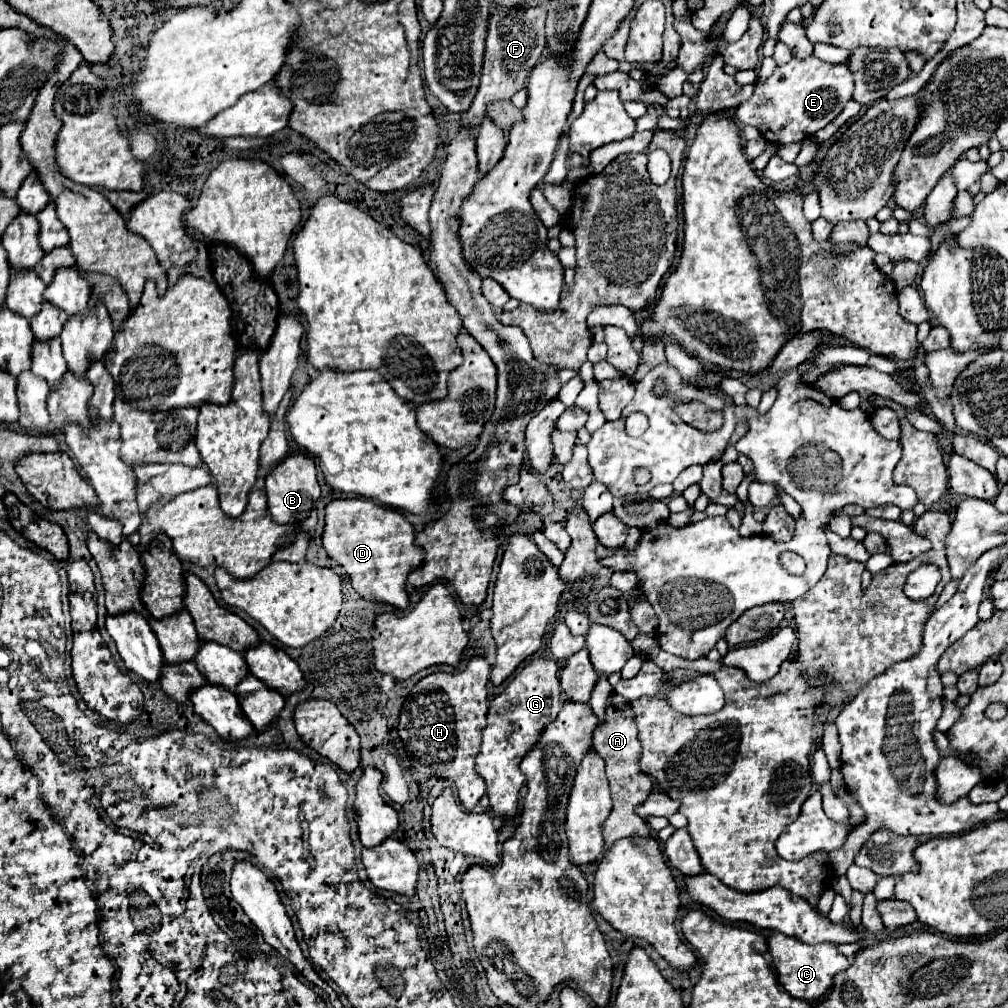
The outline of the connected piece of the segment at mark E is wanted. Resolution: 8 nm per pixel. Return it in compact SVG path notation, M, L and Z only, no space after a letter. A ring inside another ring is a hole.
M808 56L804 60L792 58L786 66L778 66L766 82L756 82L752 98L742 102L742 106L738 106L736 118L742 124L756 126L768 142L784 146L784 144L804 140L804 134L814 136L818 130L830 124L844 110L846 102L852 100L852 92L854 92L854 80L846 64L826 64L814 56Z

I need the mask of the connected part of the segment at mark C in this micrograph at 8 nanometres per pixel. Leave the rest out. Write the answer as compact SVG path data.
M774 934L772 938L768 938L768 944L770 944L774 968L778 972L778 980L792 998L800 998L808 1002L818 1000L832 988L834 976L850 966L848 958L840 954L834 944L810 946L810 944L798 942L796 938L786 938L784 934Z

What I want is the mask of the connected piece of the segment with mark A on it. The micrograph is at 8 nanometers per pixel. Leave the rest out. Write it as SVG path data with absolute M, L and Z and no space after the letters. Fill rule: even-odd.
M612 694L608 698L608 708L606 708L606 722L600 724L594 730L594 750L598 752L598 756L604 760L606 764L606 776L610 782L610 790L612 790L612 800L614 800L614 808L608 816L608 820L602 826L602 836L604 836L604 852L622 838L634 838L634 836L650 836L650 828L648 824L636 816L636 806L642 804L648 794L652 792L652 780L650 776L642 774L638 768L638 754L640 754L640 742L638 742L638 730L636 730L636 720L634 720L634 712L630 708L630 704L618 696Z

